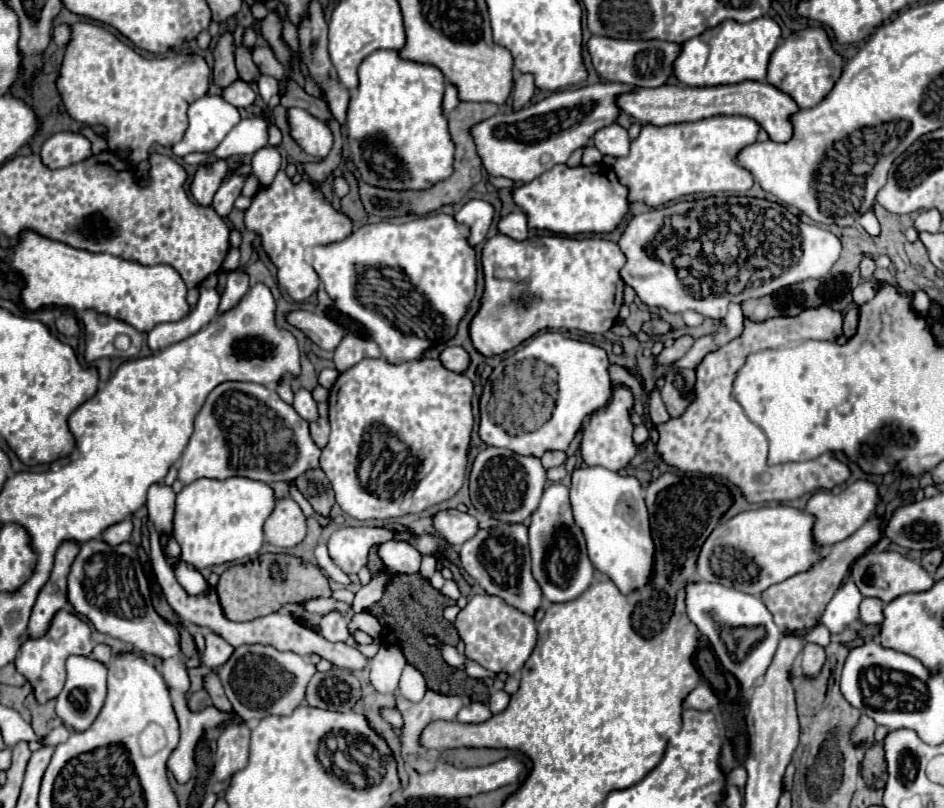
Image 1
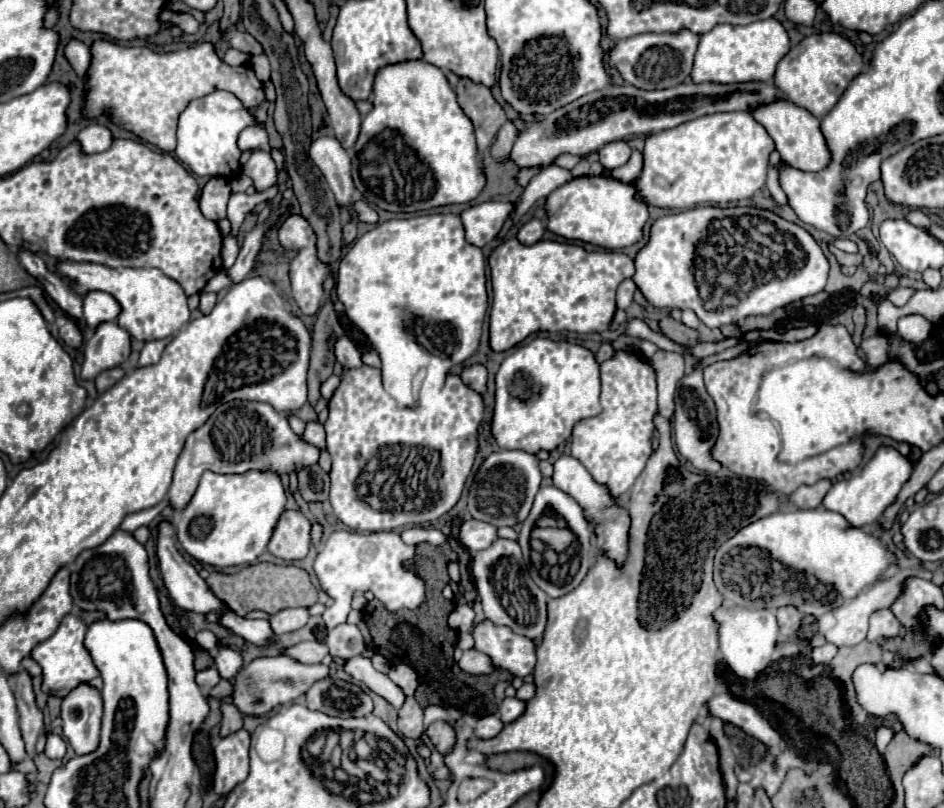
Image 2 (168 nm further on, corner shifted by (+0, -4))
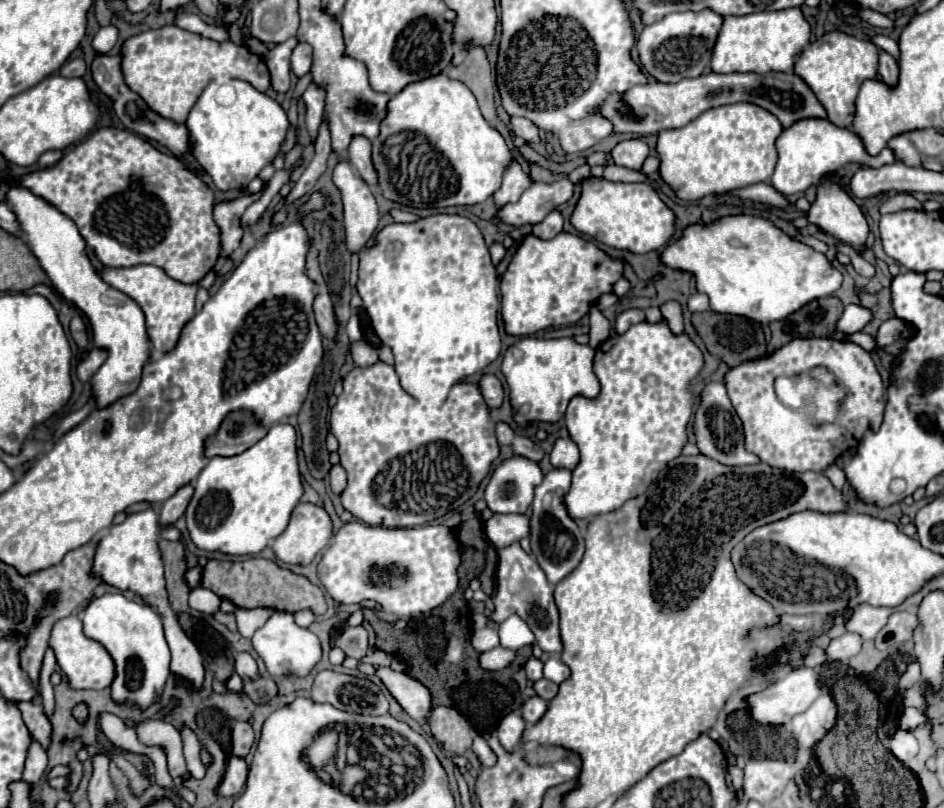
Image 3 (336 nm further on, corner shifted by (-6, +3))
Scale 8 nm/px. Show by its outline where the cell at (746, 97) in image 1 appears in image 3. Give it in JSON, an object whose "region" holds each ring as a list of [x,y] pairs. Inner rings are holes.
{"region":[[[801,119],[789,129],[783,129],[781,137],[777,139],[777,165],[771,175],[771,185],[781,193],[781,195],[797,195],[805,193],[811,185],[817,185],[825,175],[835,173],[837,169],[849,165],[849,163],[859,163],[865,167],[883,167],[889,163],[895,163],[897,157],[895,153],[885,147],[879,155],[869,155],[865,151],[863,141],[859,135],[851,129],[841,129],[829,123],[827,119]]]}

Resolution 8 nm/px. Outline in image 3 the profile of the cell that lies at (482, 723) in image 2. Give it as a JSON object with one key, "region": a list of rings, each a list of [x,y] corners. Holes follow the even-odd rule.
{"region":[[[511,713],[499,723],[499,727],[497,727],[499,741],[507,753],[515,751],[515,747],[519,747],[523,743],[525,727],[527,727],[527,723],[519,713]]]}

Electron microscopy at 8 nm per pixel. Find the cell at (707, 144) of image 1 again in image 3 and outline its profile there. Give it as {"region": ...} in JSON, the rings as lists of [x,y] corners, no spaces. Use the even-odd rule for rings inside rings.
{"region":[[[733,103],[713,107],[685,127],[659,133],[659,173],[675,189],[677,197],[687,201],[755,185],[773,175],[777,163],[775,141],[781,131],[779,119],[759,105]]]}

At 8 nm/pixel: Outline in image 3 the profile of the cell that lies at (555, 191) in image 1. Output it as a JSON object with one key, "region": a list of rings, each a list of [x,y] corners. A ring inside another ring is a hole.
{"region":[[[595,177],[585,179],[571,223],[579,233],[593,237],[607,247],[631,251],[635,255],[663,249],[675,235],[675,213],[659,199],[649,183],[613,183]]]}

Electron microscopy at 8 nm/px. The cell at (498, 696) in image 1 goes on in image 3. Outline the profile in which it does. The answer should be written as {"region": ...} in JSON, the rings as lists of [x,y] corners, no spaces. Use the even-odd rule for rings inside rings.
{"region":[[[539,697],[527,699],[527,701],[523,703],[523,707],[521,707],[521,715],[523,715],[523,719],[527,721],[527,725],[539,723],[539,719],[545,715],[545,711],[547,711],[547,701],[543,701],[543,699],[539,699]]]}

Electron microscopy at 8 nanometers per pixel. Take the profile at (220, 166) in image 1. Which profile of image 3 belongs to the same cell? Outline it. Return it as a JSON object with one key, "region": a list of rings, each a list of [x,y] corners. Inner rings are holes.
{"region":[[[259,193],[215,205],[213,213],[215,213],[215,223],[221,231],[221,255],[223,257],[229,257],[239,247],[241,237],[243,237],[241,215],[257,197],[259,197]]]}

